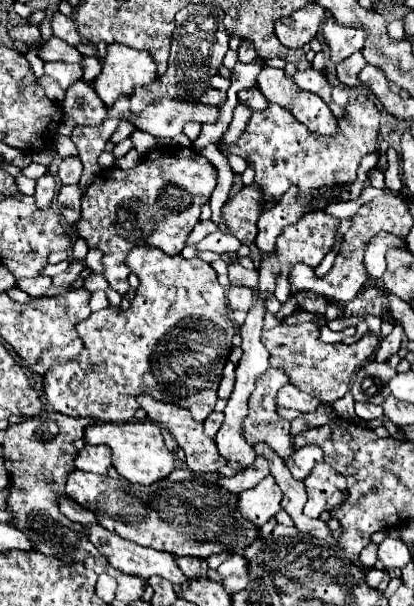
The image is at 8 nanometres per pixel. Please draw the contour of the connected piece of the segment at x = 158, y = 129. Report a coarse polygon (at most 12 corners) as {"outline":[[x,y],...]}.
{"outline":[[122,97],[124,117],[154,137],[176,137],[190,121],[218,121],[220,107],[162,99],[132,113]]}

